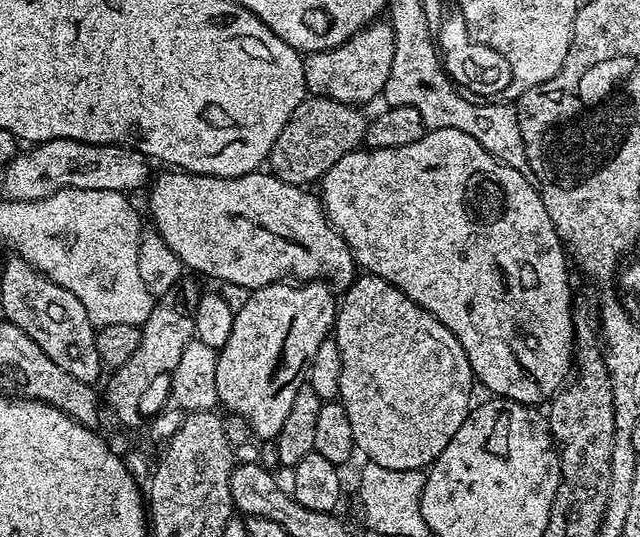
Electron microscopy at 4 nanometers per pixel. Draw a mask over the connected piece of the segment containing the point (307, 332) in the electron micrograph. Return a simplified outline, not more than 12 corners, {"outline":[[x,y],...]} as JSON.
{"outline":[[322,280],[251,290],[219,403],[274,440],[334,329]]}

